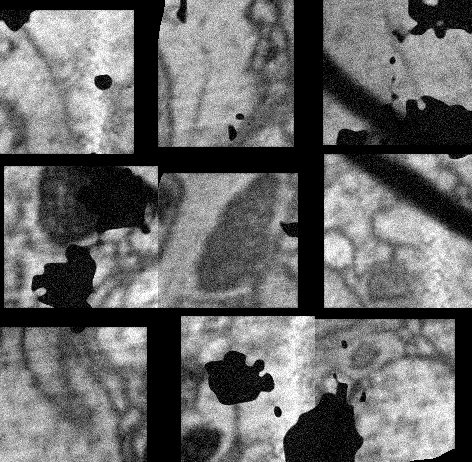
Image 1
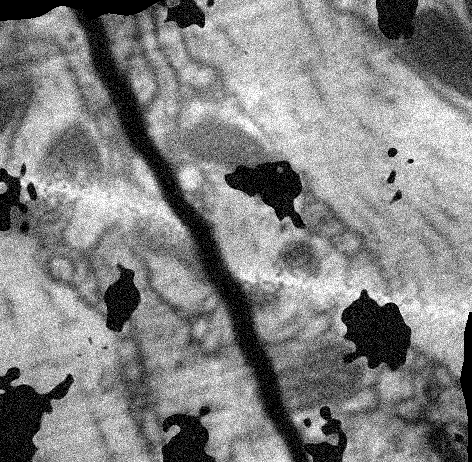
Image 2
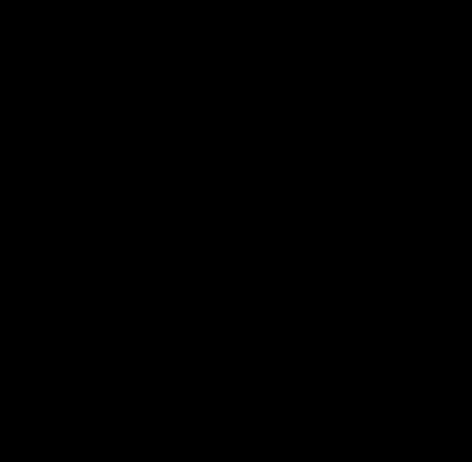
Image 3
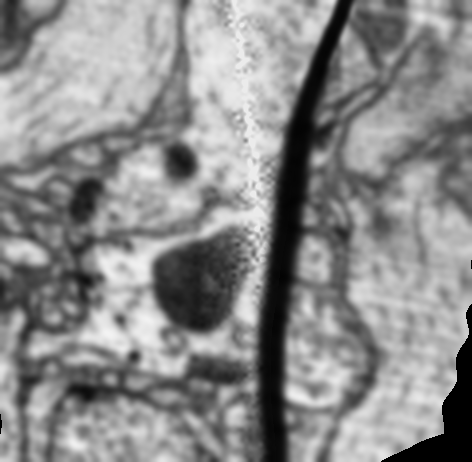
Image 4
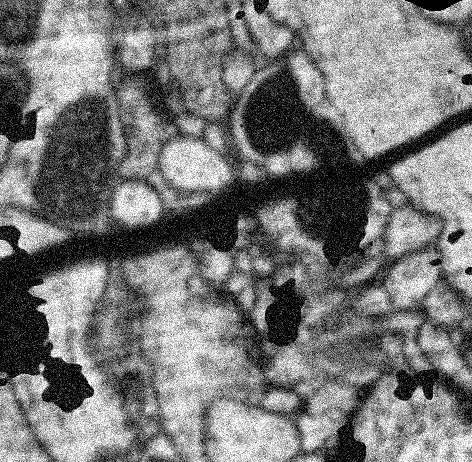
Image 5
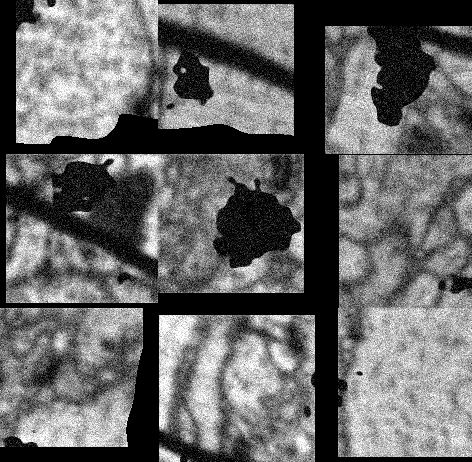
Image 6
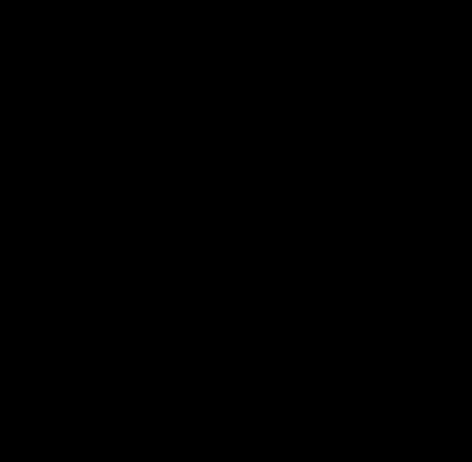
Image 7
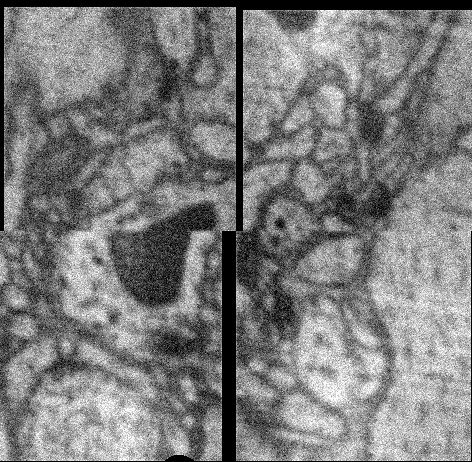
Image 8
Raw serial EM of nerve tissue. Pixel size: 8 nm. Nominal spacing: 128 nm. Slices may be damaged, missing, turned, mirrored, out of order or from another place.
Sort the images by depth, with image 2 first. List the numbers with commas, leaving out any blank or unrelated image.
2, 5, 1, 4, 8, 6

